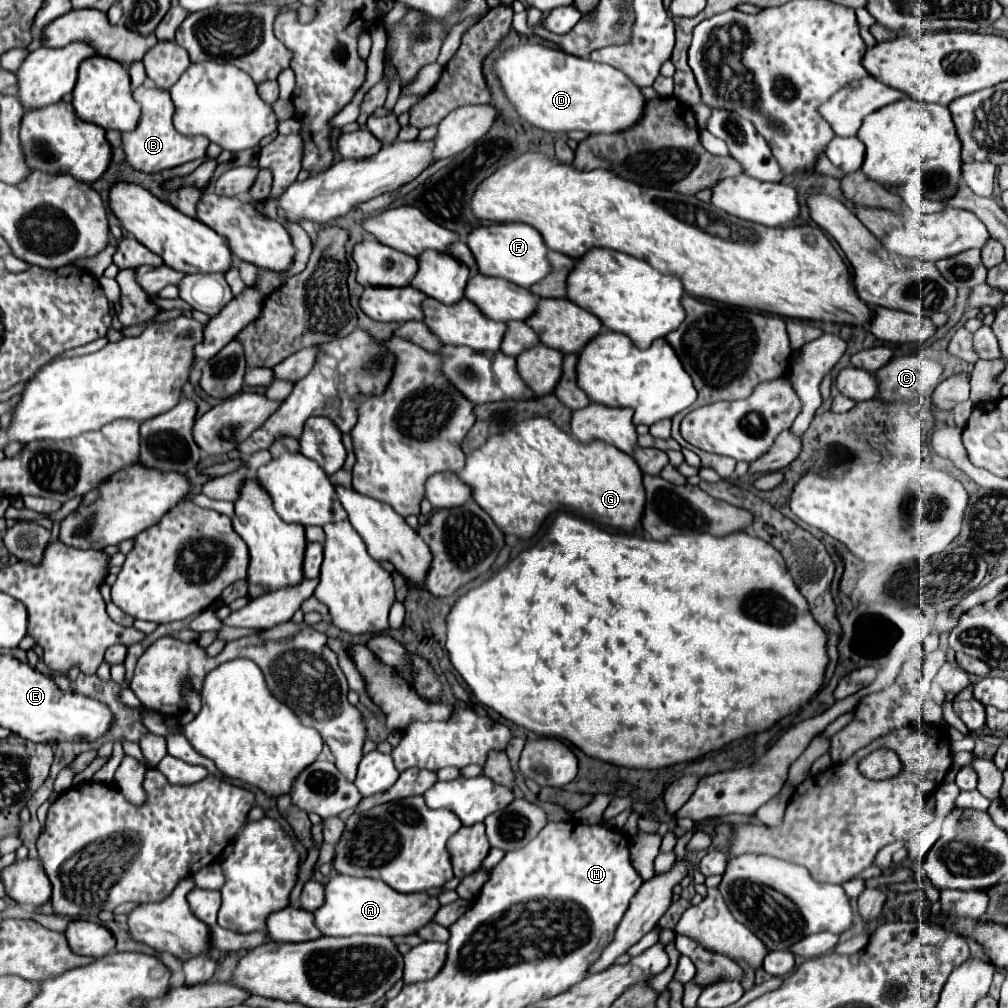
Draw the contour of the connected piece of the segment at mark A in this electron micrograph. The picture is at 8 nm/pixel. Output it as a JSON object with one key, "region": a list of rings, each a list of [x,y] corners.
{"region":[[[348,875],[330,877],[330,881],[326,883],[326,899],[324,899],[324,887],[318,881],[314,879],[306,881],[300,893],[300,905],[302,909],[312,911],[314,925],[322,935],[340,935],[340,937],[350,937],[350,935],[394,937],[394,935],[416,933],[422,925],[432,921],[434,913],[440,907],[438,899],[428,897],[426,893],[402,895],[392,887],[386,887],[386,883],[378,879],[354,879]]]}

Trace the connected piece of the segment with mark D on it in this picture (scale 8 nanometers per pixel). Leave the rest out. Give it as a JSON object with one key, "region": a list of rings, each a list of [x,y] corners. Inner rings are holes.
{"region":[[[518,43],[508,47],[496,61],[494,61],[494,73],[502,85],[502,91],[506,99],[512,103],[516,113],[528,121],[530,125],[544,129],[544,131],[572,131],[580,129],[586,133],[616,133],[632,127],[644,109],[644,95],[640,89],[618,69],[602,63],[594,63],[590,59],[568,55],[560,49],[550,49],[538,43]]]}

